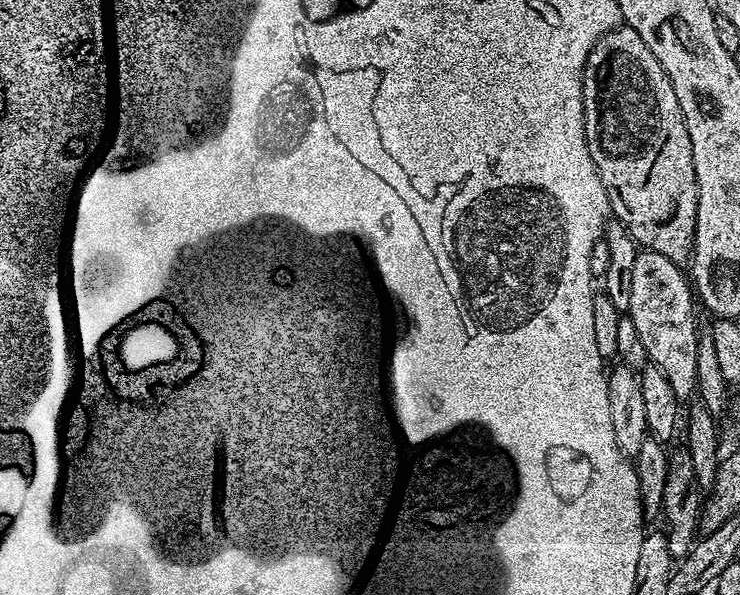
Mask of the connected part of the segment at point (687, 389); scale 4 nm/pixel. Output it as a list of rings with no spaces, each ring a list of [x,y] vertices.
[[[637,251],[630,273],[630,302],[626,316],[634,322],[636,339],[640,341],[645,357],[662,370],[677,398],[684,398],[693,395],[696,386],[698,327],[692,317],[694,292],[688,289],[689,277],[680,272],[683,272],[681,265],[670,262],[670,258],[662,254]]]

